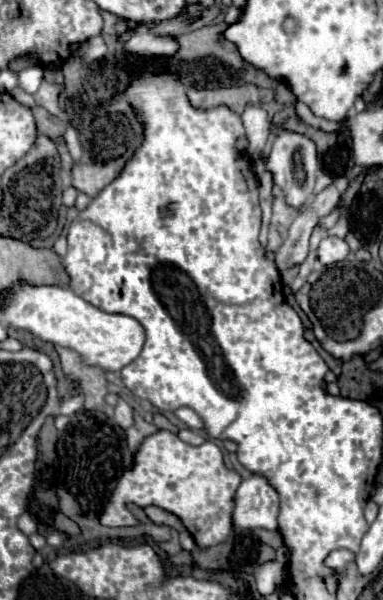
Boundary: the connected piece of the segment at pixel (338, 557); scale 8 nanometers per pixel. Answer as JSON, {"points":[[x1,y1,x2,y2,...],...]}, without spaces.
{"points":[[337,549,327,557,327,565,335,567,335,569,343,569,347,563,355,561,355,553,347,551,347,549]]}

